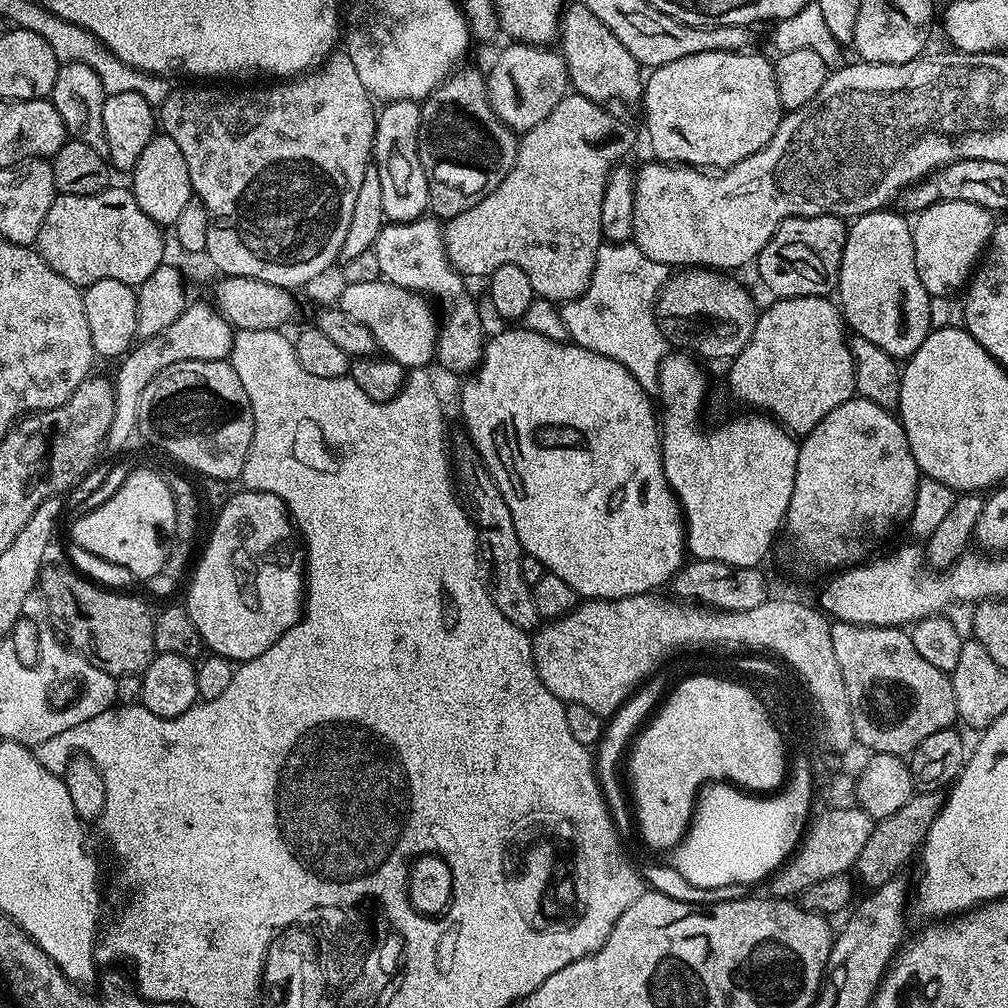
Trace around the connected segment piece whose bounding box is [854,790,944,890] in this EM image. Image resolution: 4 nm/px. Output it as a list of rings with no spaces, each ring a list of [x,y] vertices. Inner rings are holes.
[[[917,791],[910,798],[910,802],[906,802],[906,806],[901,806],[899,810],[894,810],[894,814],[890,814],[886,818],[876,820],[872,826],[872,833],[866,842],[866,846],[862,846],[862,854],[858,854],[855,875],[860,875],[859,883],[865,884],[868,890],[881,888],[886,882],[897,879],[901,875],[900,872],[908,863],[913,863],[914,857],[919,853],[926,834],[930,830],[930,826],[934,822],[934,818],[938,818],[941,806],[944,805],[944,796],[939,791],[926,792]]]

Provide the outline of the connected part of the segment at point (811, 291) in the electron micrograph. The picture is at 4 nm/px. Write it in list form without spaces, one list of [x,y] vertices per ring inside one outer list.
[[[792,216],[778,226],[754,261],[760,280],[776,298],[786,296],[827,296],[836,292],[842,250],[848,233],[839,216]]]

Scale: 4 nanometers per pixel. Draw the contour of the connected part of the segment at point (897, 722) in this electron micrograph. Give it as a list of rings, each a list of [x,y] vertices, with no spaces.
[[[836,620],[830,627],[830,642],[834,642],[834,658],[838,658],[842,682],[846,682],[856,740],[873,748],[873,753],[910,754],[923,740],[930,738],[930,734],[938,734],[938,730],[946,730],[957,723],[951,675],[926,662],[926,658],[914,650],[911,635],[903,627],[871,628]]]

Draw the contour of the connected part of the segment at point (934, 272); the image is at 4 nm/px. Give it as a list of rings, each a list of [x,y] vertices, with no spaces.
[[[939,200],[915,217],[912,224],[914,262],[929,296],[951,297],[952,292],[959,293],[969,283],[987,249],[993,227],[993,213],[974,202],[961,200]]]

